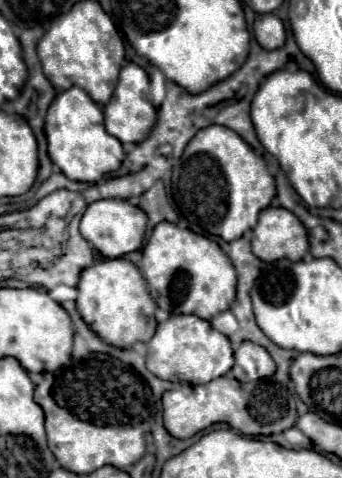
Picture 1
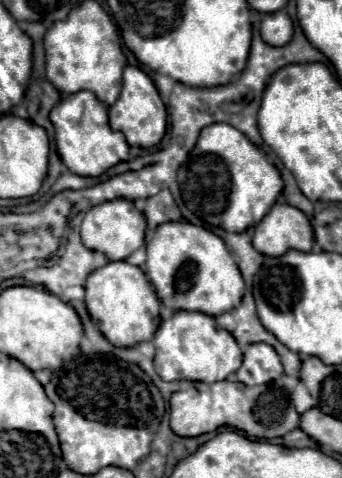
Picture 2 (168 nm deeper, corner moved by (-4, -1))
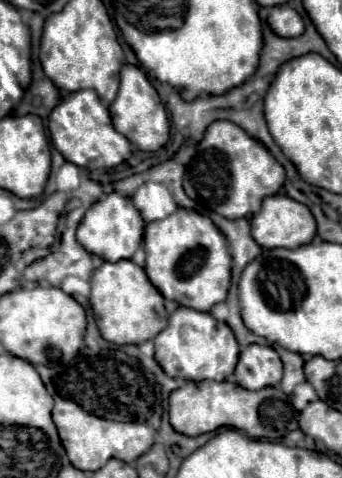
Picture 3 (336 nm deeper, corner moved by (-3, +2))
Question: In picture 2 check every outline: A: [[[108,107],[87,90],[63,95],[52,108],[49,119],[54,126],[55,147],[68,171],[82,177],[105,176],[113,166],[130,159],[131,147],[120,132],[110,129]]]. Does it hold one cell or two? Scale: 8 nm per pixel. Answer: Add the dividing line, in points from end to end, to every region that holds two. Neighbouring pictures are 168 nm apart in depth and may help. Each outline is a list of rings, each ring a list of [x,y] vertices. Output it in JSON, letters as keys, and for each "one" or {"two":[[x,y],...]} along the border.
{"A":"one"}

